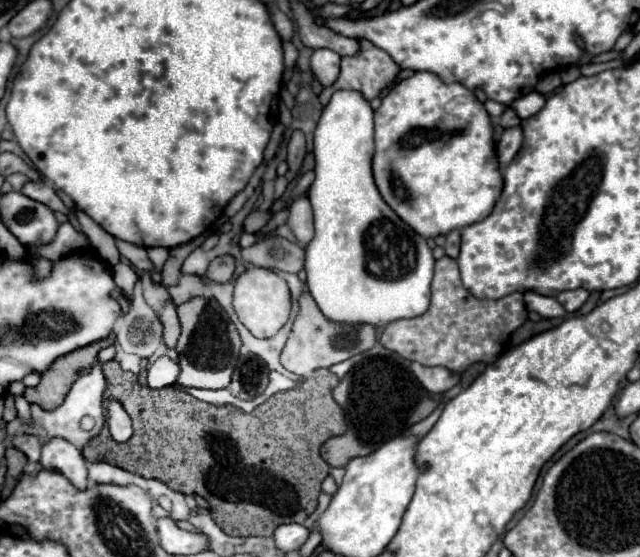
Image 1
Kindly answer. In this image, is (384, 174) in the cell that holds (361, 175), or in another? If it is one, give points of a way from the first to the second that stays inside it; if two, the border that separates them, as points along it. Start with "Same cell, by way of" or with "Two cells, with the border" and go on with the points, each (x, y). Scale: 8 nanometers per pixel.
Two cells, with the border (374, 111), (374, 157), (372, 160), (372, 170), (379, 193), (381, 193), (385, 203), (409, 227), (412, 227), (413, 231), (416, 231), (427, 240)

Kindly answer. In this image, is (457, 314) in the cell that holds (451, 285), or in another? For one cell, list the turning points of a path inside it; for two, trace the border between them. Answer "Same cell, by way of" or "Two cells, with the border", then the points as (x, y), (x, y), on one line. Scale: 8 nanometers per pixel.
Same cell, by way of (456, 300)

